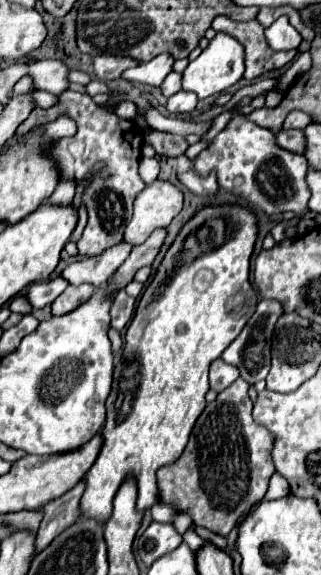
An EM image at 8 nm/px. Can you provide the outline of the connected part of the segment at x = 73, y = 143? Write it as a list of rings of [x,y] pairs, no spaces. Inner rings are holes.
[[[66,90],[64,94],[60,94],[60,104],[56,104],[48,110],[42,110],[42,108],[32,110],[32,114],[20,126],[16,136],[26,134],[28,130],[38,128],[40,124],[52,122],[60,114],[72,116],[78,124],[76,136],[60,140],[52,148],[52,156],[56,158],[56,162],[62,170],[62,180],[68,180],[68,178],[82,180],[84,176],[90,174],[90,170],[96,162],[106,162],[106,168],[94,176],[92,184],[86,188],[86,192],[82,196],[82,202],[88,208],[88,224],[86,224],[84,234],[78,244],[80,256],[100,256],[104,250],[122,242],[124,228],[132,218],[132,202],[138,196],[138,192],[142,192],[146,186],[138,174],[142,138],[140,138],[138,128],[132,124],[130,124],[130,128],[128,128],[130,132],[126,136],[126,130],[122,128],[122,120],[116,114],[112,114],[106,106],[96,106],[88,94],[80,94],[80,92],[72,92],[72,90]]]

